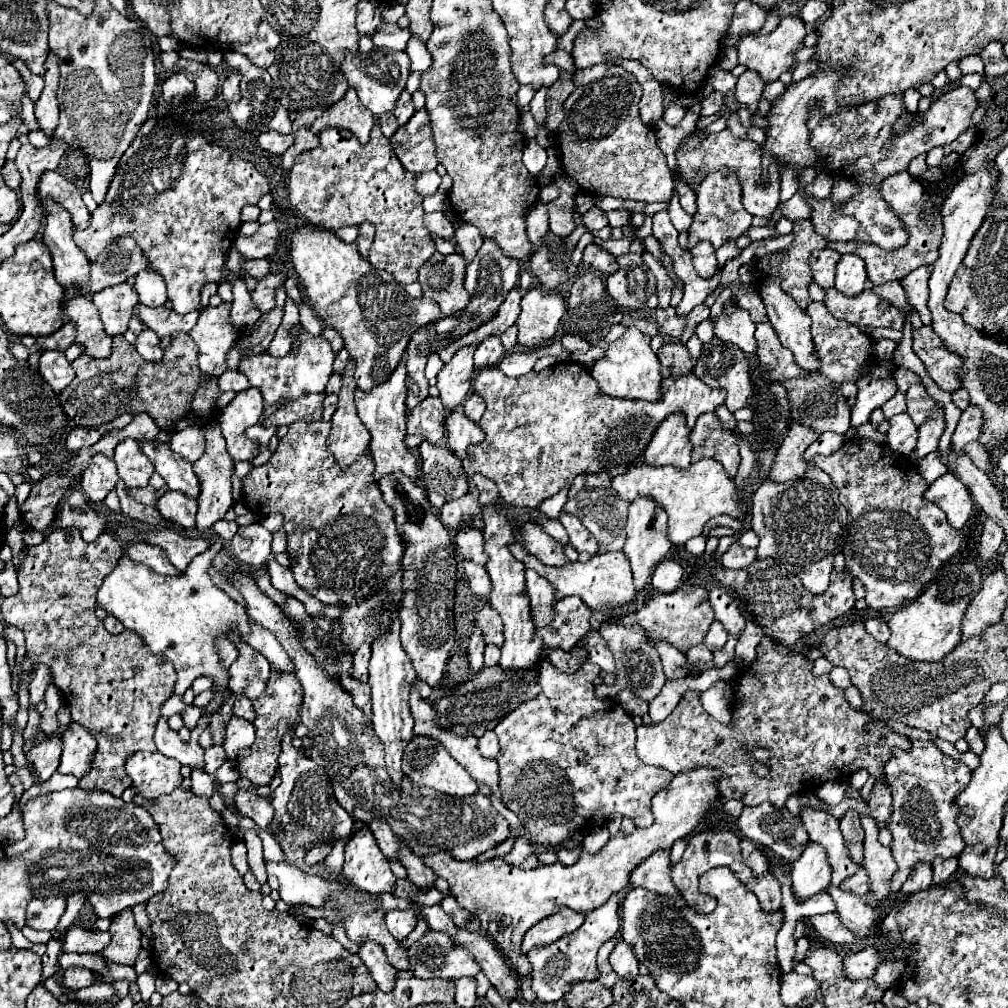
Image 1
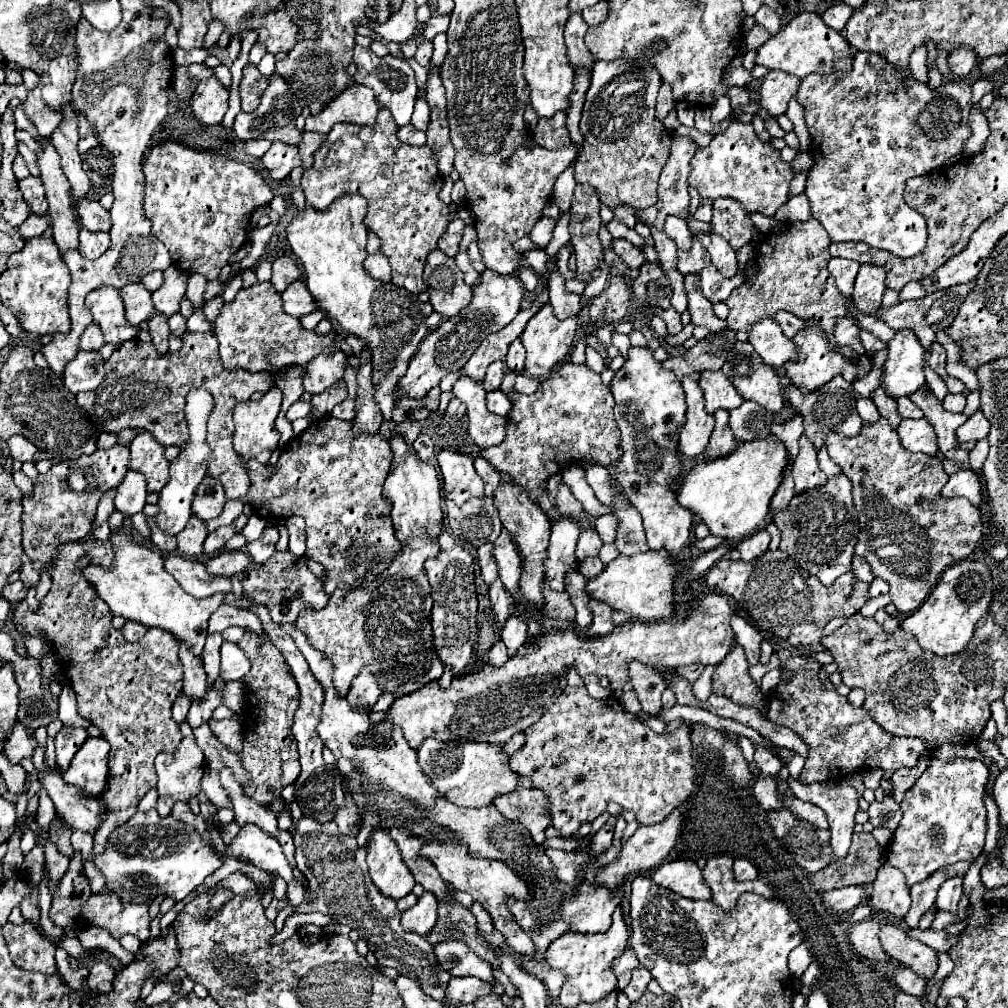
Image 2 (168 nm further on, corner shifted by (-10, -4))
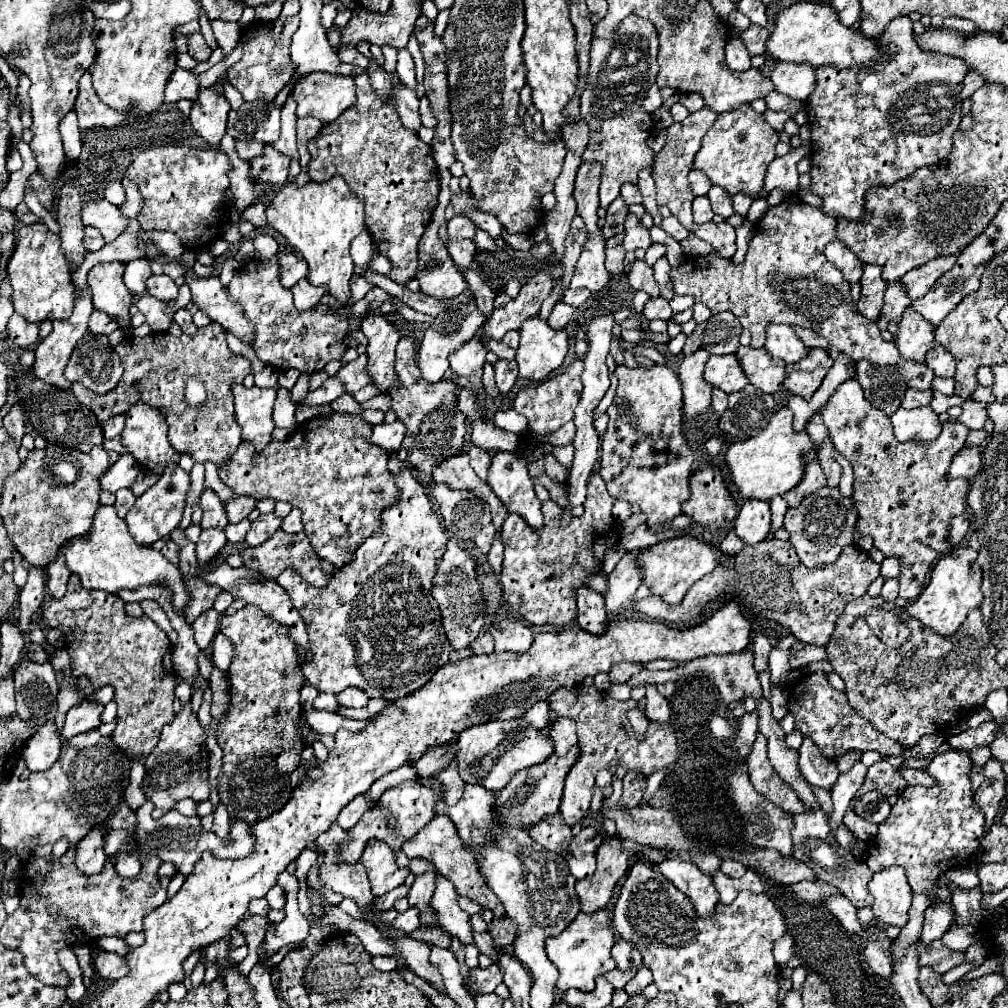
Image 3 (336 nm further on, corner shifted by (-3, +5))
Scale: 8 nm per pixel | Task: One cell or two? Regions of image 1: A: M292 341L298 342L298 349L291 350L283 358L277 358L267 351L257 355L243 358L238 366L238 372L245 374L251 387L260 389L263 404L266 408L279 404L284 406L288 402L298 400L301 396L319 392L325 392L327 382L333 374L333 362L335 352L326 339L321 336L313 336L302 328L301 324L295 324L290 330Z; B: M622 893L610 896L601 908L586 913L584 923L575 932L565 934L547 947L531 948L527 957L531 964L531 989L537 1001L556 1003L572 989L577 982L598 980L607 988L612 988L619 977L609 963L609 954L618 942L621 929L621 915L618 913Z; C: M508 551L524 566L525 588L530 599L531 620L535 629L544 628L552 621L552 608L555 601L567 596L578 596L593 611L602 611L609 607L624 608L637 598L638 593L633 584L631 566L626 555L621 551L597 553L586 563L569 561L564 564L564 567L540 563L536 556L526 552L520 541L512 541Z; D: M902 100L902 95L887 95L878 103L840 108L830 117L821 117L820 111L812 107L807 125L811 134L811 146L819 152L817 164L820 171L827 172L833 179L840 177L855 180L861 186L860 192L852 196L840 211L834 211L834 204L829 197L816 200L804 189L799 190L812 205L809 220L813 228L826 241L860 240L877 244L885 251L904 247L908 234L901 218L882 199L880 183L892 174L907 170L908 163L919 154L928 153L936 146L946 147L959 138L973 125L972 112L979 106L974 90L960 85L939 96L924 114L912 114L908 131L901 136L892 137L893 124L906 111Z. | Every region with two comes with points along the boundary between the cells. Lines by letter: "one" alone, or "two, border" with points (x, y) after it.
A: one
B: two, border (617, 937), (606, 939), (597, 949), (597, 978)
C: two, border (525, 571), (533, 569), (541, 575), (553, 589), (553, 598), (555, 600)
D: one

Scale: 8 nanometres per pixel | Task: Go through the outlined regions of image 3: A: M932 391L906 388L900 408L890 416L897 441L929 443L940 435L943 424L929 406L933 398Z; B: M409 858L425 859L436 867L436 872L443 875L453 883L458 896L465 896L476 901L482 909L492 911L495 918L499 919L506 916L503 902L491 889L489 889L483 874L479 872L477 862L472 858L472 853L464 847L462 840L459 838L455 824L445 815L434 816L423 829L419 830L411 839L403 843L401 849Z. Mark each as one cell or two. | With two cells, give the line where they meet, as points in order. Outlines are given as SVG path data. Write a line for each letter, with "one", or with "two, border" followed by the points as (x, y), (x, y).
A: two, border (928, 406), (923, 405), (910, 409), (900, 408)
B: one

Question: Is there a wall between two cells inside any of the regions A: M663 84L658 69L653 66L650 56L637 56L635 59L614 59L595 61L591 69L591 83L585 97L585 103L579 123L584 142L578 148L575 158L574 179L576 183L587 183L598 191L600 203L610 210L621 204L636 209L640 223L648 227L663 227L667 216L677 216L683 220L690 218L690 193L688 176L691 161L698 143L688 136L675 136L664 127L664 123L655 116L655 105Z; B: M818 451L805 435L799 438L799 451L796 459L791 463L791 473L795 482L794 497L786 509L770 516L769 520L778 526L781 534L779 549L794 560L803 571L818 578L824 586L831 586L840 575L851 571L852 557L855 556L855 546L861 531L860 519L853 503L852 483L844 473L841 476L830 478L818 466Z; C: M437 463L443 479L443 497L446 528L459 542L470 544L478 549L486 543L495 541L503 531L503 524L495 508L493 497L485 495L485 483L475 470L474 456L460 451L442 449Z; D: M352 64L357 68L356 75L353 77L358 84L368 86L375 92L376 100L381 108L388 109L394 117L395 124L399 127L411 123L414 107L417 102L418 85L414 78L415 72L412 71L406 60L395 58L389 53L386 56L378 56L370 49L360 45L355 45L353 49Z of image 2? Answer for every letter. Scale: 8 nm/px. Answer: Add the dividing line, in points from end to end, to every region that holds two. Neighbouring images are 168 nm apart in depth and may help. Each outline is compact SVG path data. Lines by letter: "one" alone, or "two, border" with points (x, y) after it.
A: two, border (673, 137), (669, 146), (669, 153), (658, 177), (656, 200), (652, 205), (636, 209)
B: two, border (829, 479), (824, 484), (794, 495)
C: two, border (485, 496), (473, 497), (460, 505), (449, 499), (444, 499)
D: one

